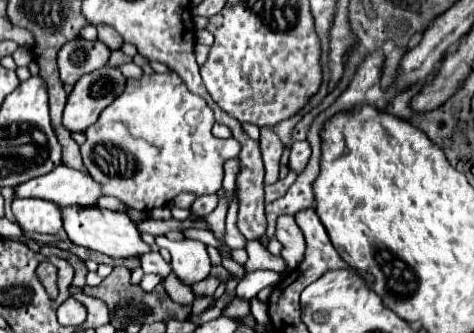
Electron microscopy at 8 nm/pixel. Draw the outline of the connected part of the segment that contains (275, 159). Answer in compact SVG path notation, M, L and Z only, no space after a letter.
M261 128L259 142L265 158L265 184L275 184L279 178L279 160L283 154L283 144L271 128Z

